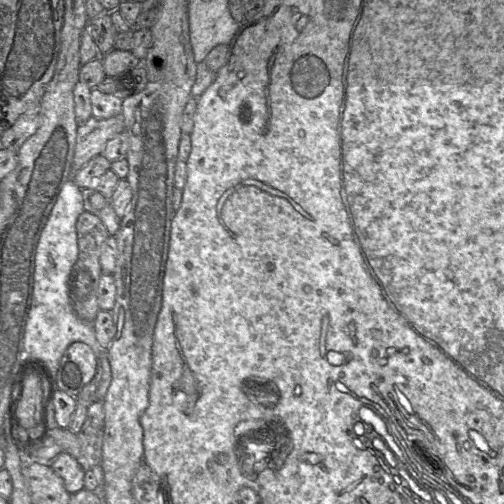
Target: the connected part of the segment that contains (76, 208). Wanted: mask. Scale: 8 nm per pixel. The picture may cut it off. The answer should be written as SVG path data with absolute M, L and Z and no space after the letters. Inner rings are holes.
M72 179L63 185L41 232L34 258L32 297L25 325L21 361L25 358L38 359L46 364L51 372L58 371L64 352L74 342L83 342L90 346L98 360L101 359L101 353L107 350L98 343L93 324L81 320L75 314L68 294L69 276L78 258L76 223L79 215L84 212L81 190Z

